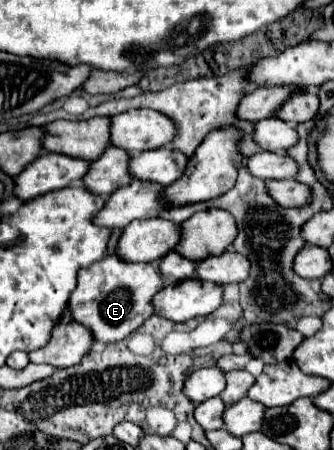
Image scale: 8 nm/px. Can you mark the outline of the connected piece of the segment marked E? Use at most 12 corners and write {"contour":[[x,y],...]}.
{"contour":[[117,253],[81,271],[73,319],[107,343],[153,315],[159,263]]}

